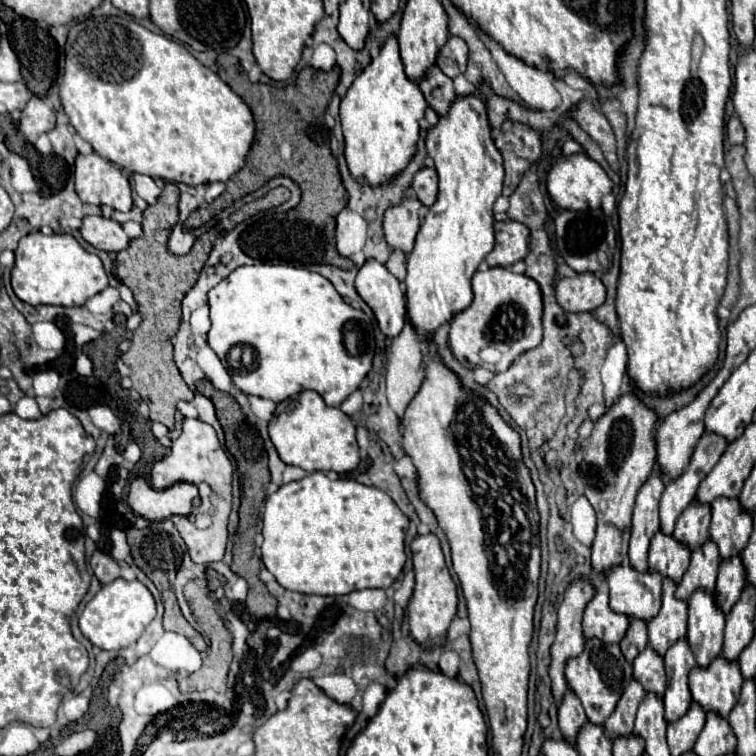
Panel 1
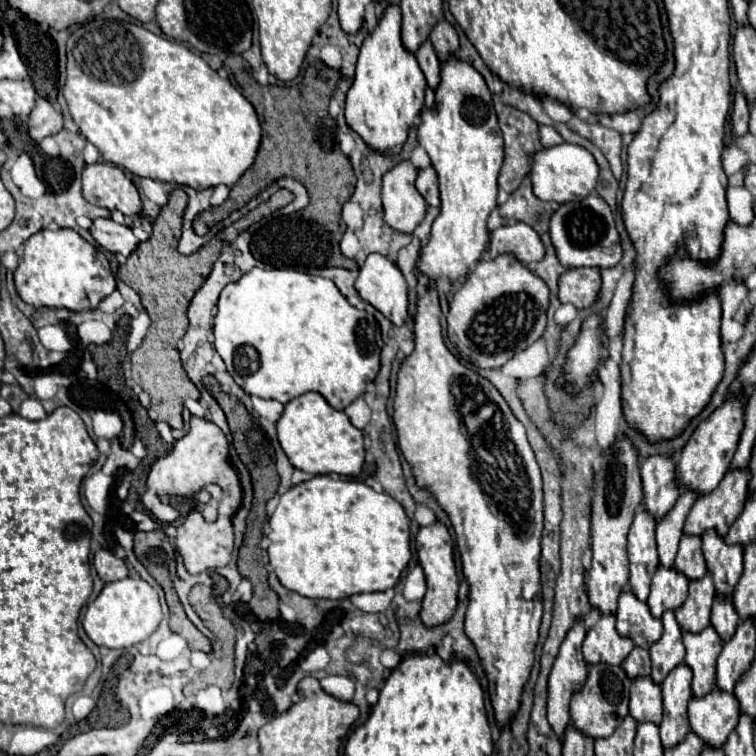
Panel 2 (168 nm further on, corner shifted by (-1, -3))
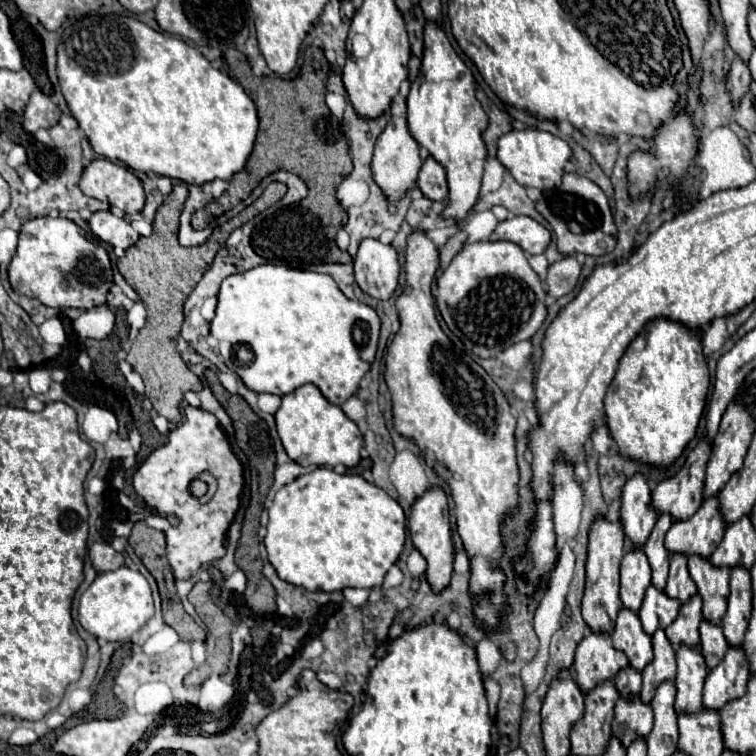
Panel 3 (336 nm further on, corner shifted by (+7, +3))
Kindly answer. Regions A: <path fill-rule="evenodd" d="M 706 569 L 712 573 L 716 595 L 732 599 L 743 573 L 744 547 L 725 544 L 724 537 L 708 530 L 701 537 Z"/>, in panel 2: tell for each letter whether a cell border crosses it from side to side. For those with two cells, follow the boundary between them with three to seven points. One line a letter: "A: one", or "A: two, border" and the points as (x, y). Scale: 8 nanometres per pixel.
A: one

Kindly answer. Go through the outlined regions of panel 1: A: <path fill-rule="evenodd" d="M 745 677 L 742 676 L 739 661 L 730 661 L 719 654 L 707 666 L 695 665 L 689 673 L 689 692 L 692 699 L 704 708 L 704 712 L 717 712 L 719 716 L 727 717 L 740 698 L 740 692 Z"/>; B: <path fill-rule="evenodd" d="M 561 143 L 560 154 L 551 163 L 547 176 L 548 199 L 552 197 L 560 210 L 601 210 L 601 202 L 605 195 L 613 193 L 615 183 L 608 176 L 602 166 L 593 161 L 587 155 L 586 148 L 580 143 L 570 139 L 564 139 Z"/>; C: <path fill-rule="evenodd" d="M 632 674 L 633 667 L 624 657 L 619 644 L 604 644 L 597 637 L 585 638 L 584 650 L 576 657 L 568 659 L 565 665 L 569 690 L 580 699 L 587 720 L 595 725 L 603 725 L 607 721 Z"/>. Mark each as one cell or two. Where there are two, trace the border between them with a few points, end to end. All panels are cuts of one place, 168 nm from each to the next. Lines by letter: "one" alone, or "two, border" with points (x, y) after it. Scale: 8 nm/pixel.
A: one
B: two, border (559, 154), (570, 156), (573, 153), (583, 153), (586, 155)
C: one

